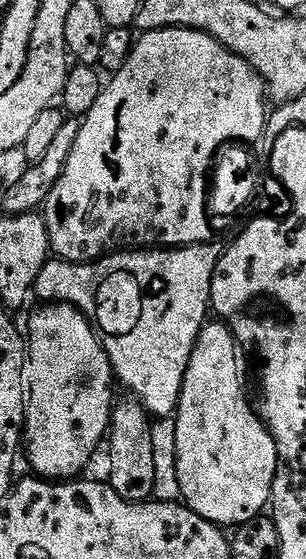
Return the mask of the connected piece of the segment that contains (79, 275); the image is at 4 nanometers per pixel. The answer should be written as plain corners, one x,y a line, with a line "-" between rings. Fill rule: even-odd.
206,242
153,246
148,250
118,250
88,264
53,258
39,274
33,291
41,302
72,304
78,308
103,337
114,377
133,391
130,393
145,405
150,417
169,418
177,411
189,359
207,323
205,315
211,312
211,282
222,251
222,245
217,242

